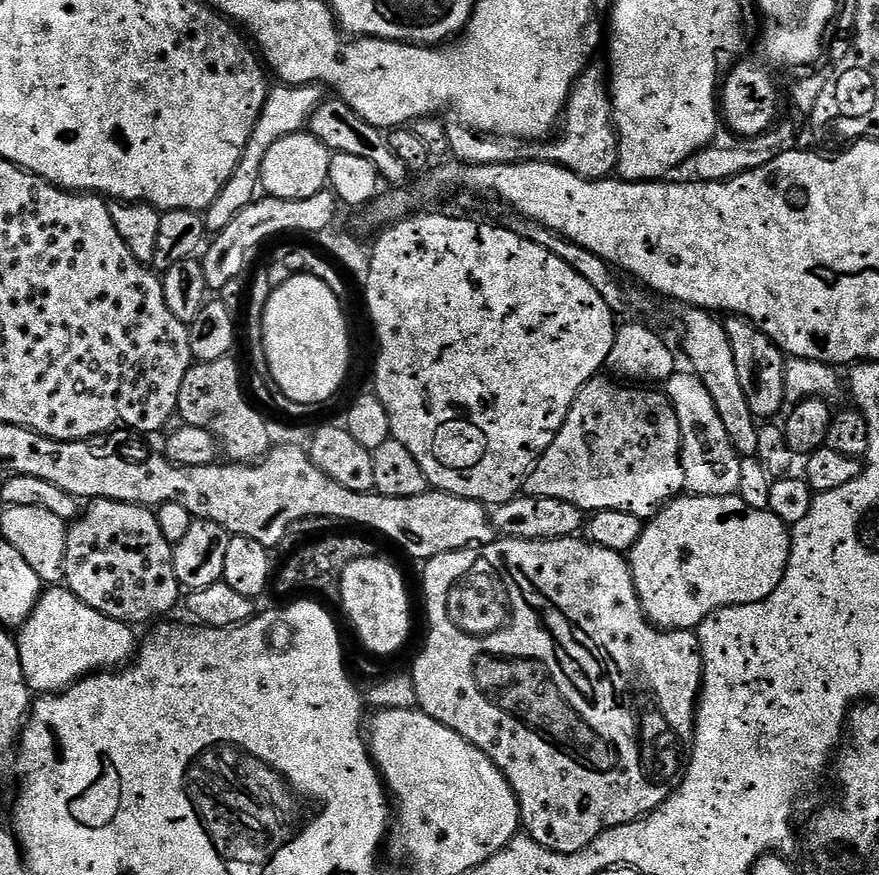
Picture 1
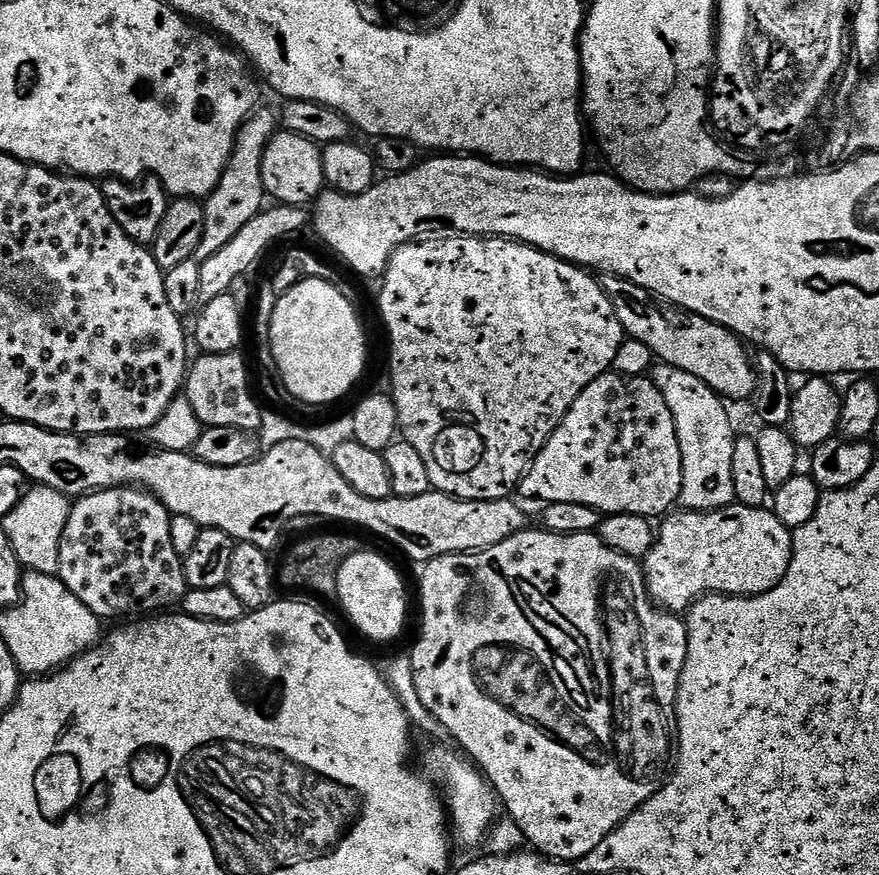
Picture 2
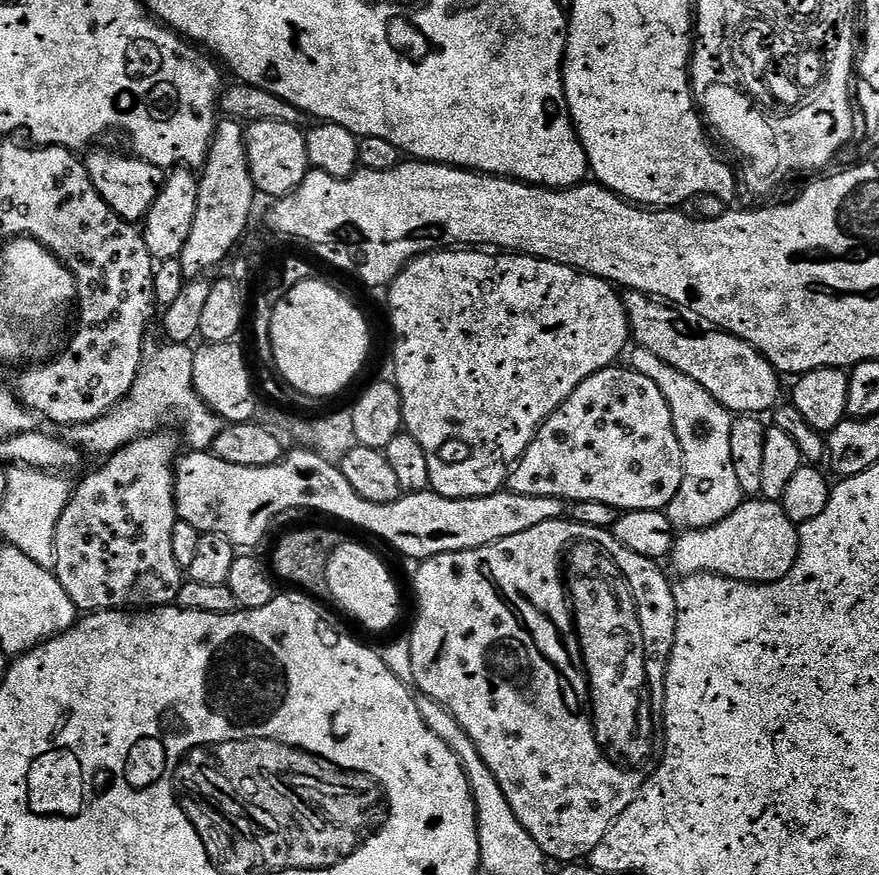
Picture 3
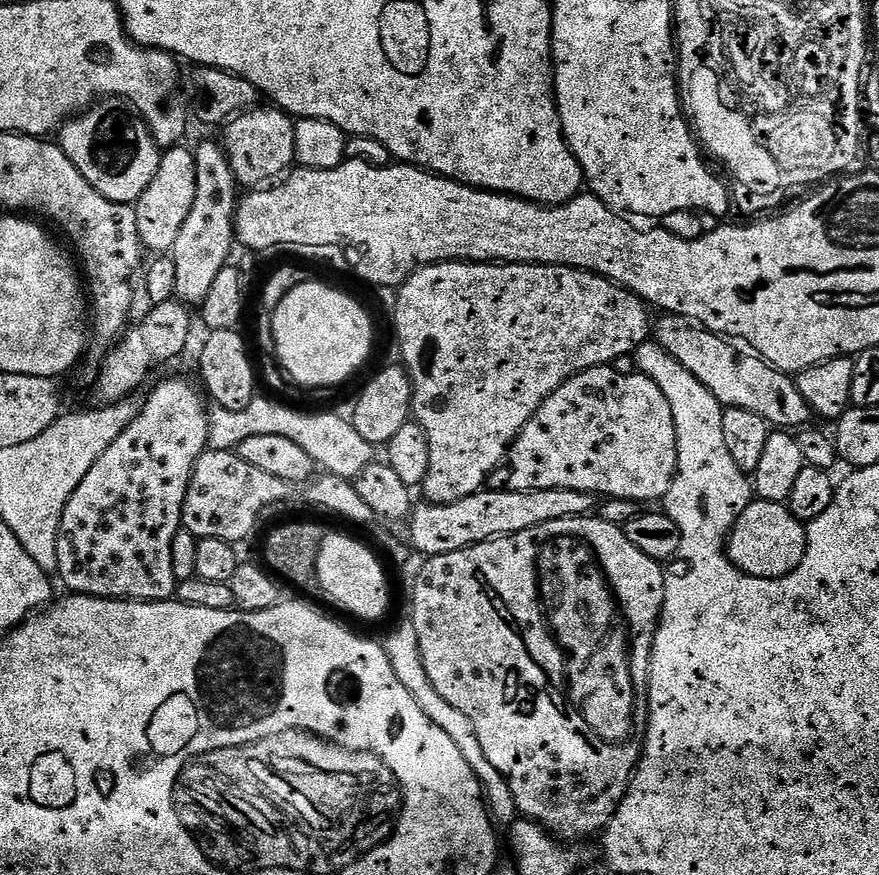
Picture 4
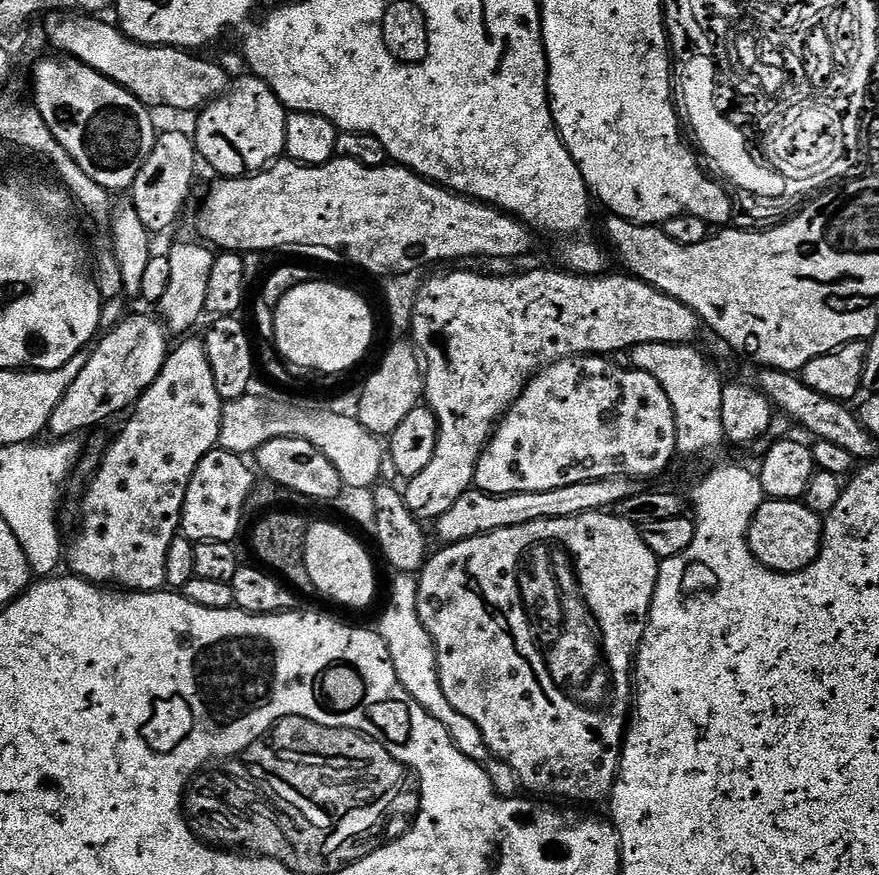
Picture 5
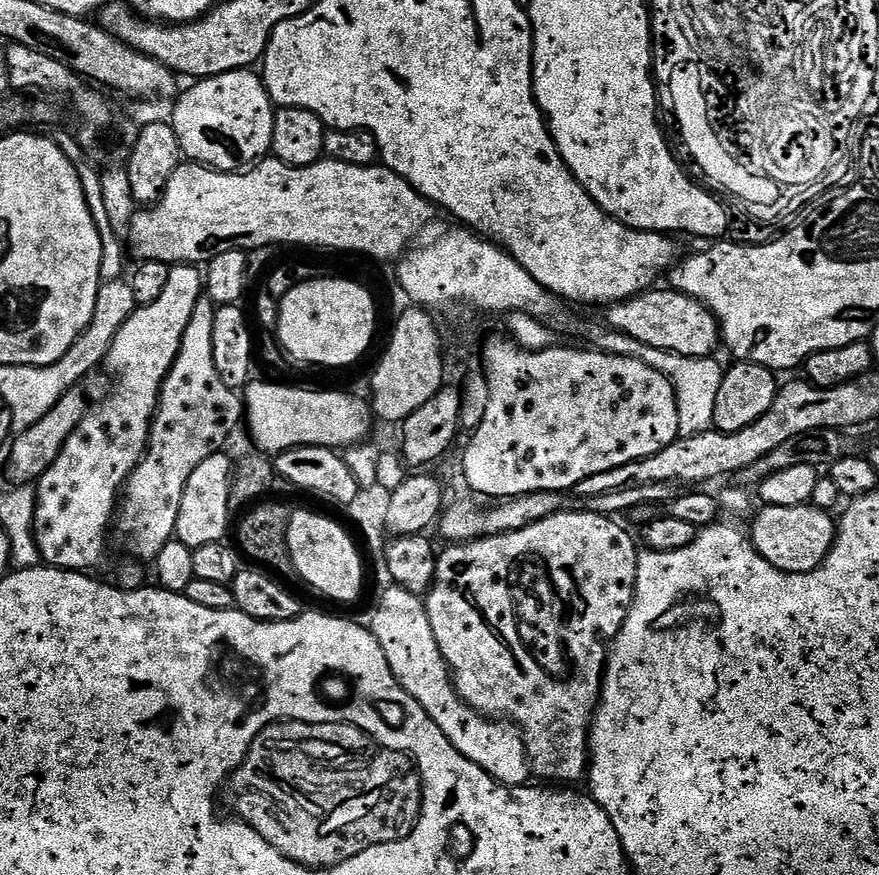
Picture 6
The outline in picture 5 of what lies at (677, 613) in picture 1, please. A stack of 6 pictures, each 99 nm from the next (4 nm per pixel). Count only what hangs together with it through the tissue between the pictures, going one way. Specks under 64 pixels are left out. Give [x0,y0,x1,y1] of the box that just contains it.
[746,499,824,574]

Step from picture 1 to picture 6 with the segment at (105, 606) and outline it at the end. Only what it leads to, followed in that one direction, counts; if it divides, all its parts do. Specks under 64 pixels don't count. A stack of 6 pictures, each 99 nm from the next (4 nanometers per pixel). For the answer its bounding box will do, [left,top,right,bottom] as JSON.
[118,294,242,562]

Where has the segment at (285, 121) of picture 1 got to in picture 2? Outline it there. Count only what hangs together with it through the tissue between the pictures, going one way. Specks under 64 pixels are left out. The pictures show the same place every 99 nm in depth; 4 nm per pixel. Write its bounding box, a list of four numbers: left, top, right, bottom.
[195,106,278,262]

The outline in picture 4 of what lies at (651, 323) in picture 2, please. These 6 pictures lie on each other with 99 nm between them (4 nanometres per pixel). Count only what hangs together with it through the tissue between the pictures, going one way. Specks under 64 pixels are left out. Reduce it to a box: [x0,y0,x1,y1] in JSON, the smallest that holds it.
[654,314,813,430]

